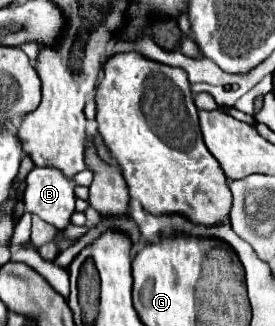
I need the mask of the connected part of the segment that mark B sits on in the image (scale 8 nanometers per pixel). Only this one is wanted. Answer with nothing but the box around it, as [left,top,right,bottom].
[24,167,74,231]

